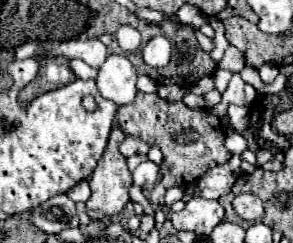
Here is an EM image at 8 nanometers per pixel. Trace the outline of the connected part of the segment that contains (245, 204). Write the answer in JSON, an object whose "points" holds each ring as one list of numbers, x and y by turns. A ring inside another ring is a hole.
{"points":[[238,194,232,200,232,206,240,218,262,218,264,216,264,202,254,194]]}

